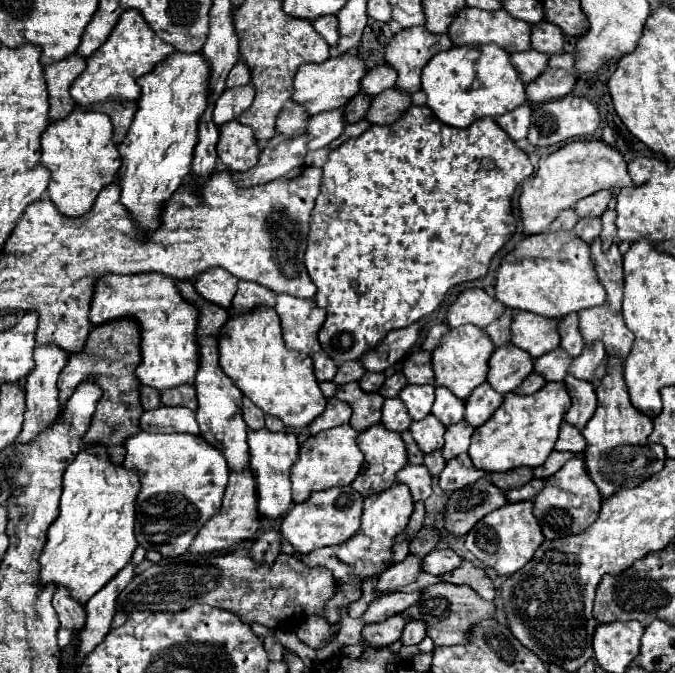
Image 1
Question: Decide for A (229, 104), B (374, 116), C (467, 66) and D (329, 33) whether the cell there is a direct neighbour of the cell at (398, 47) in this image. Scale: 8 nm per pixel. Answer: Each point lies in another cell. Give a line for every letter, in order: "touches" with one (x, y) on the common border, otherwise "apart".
A: apart
B: touches (401, 90)
C: touches (428, 61)
D: apart

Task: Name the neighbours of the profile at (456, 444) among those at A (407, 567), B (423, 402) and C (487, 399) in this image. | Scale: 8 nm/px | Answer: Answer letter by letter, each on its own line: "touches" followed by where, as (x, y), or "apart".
A: apart
B: apart
C: touches (468, 423)

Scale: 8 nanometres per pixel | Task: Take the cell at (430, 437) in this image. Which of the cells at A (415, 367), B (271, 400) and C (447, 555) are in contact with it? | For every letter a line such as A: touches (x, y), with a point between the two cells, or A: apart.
A: apart
B: apart
C: apart

